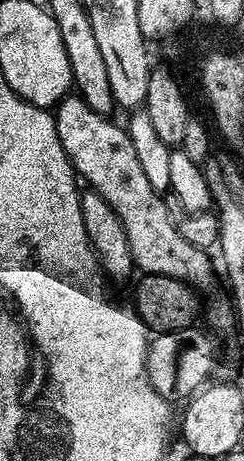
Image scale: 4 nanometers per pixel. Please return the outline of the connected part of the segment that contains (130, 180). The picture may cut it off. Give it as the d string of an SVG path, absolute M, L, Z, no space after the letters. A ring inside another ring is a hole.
M77 95L67 96L66 100L58 102L56 120L60 143L75 174L83 182L86 180L93 192L108 199L112 211L120 215L135 266L143 274L174 277L198 291L208 288L214 281L214 265L209 257L211 254L184 239L178 230L179 222L174 221L170 214L167 198L162 198L165 196L154 189L144 176L132 147L132 139L126 134L125 128L121 124L113 125L107 114L92 111L92 107L88 107L88 103Z

